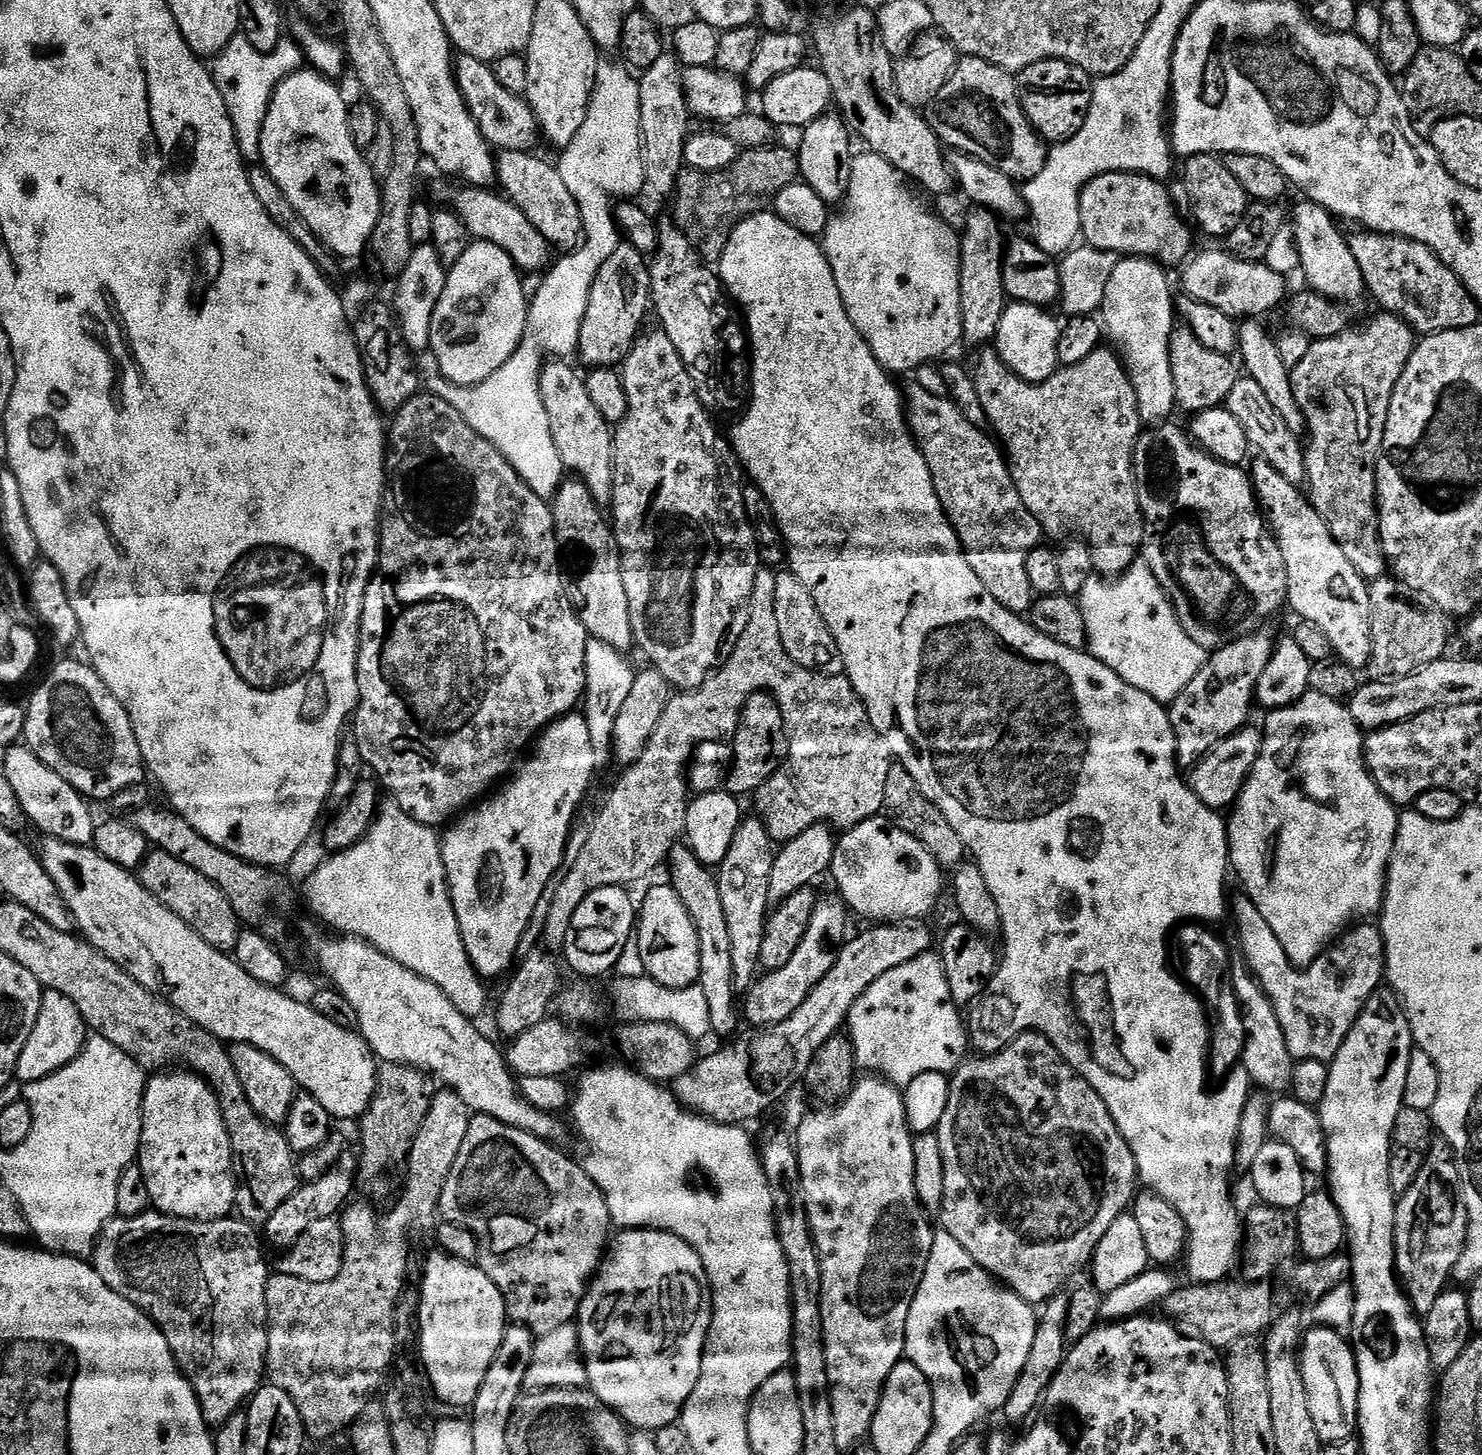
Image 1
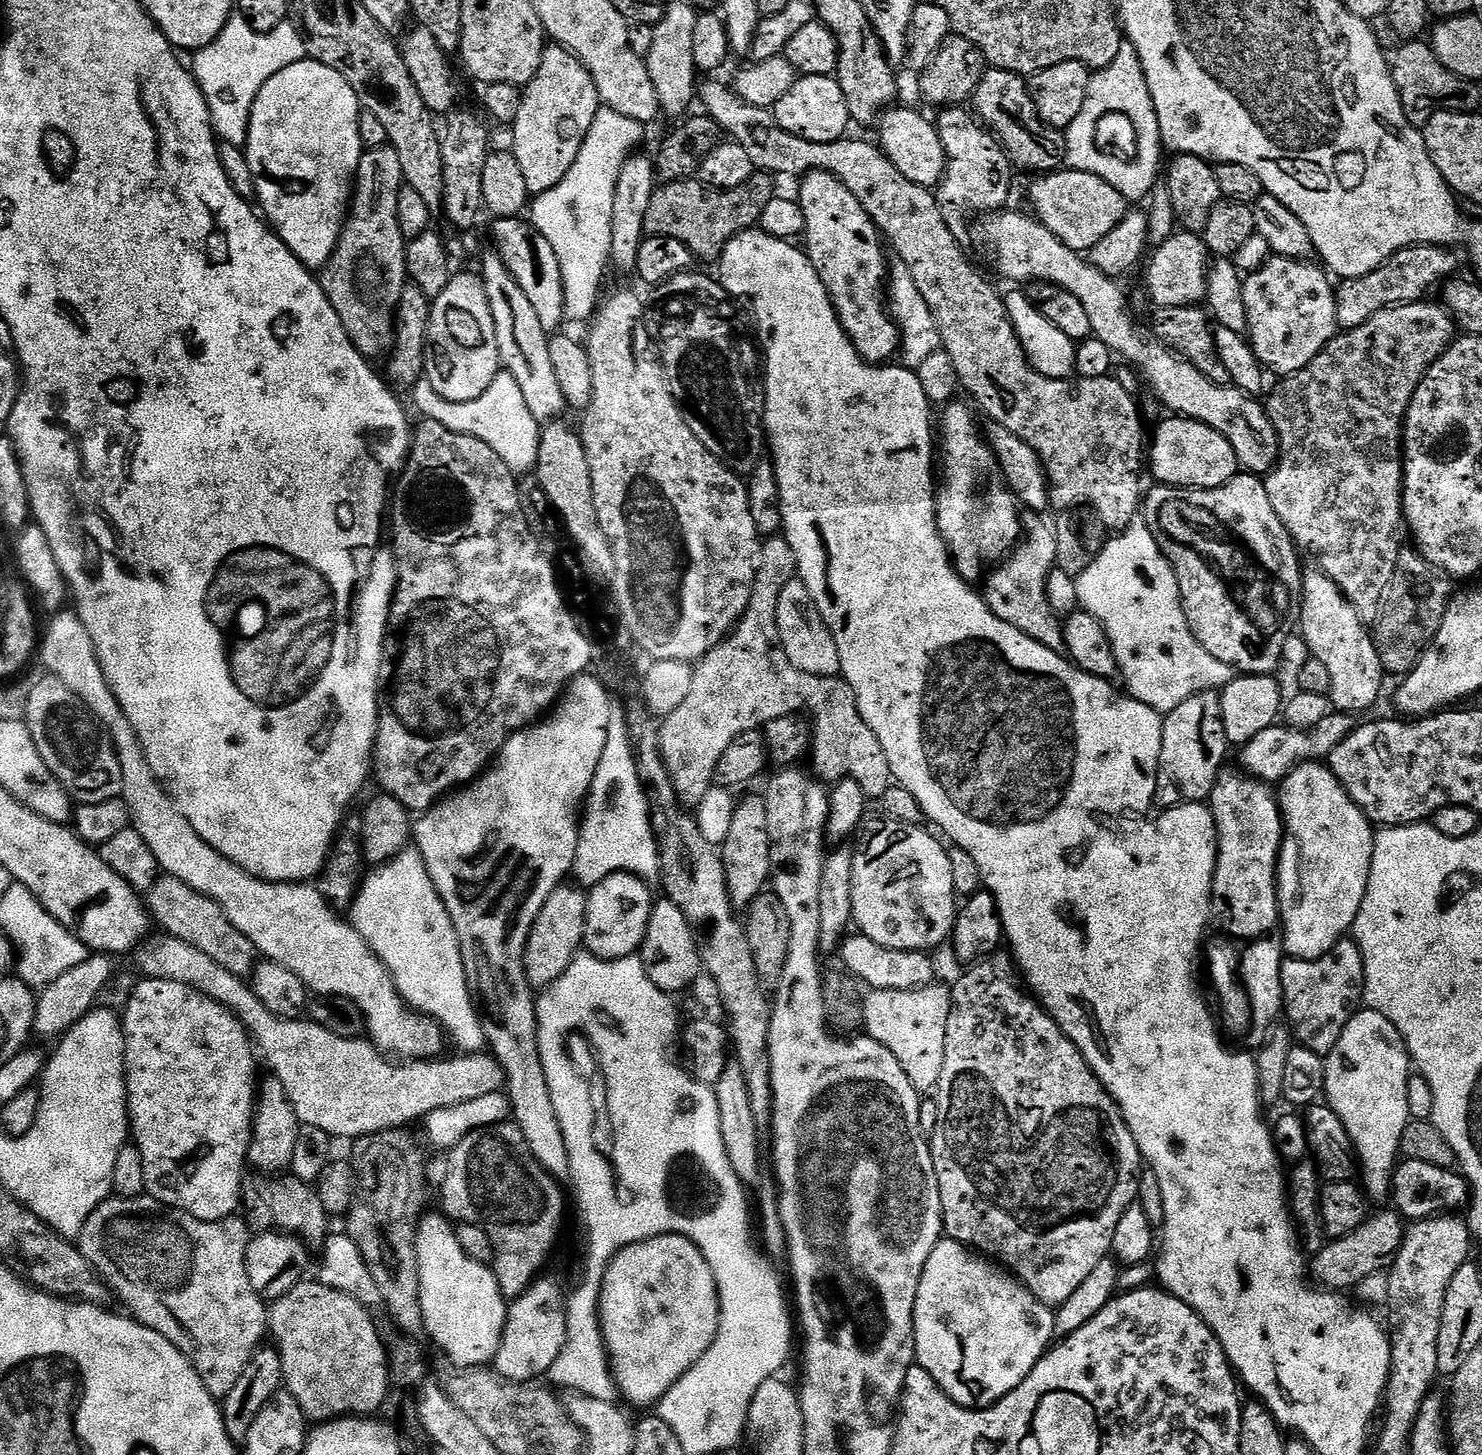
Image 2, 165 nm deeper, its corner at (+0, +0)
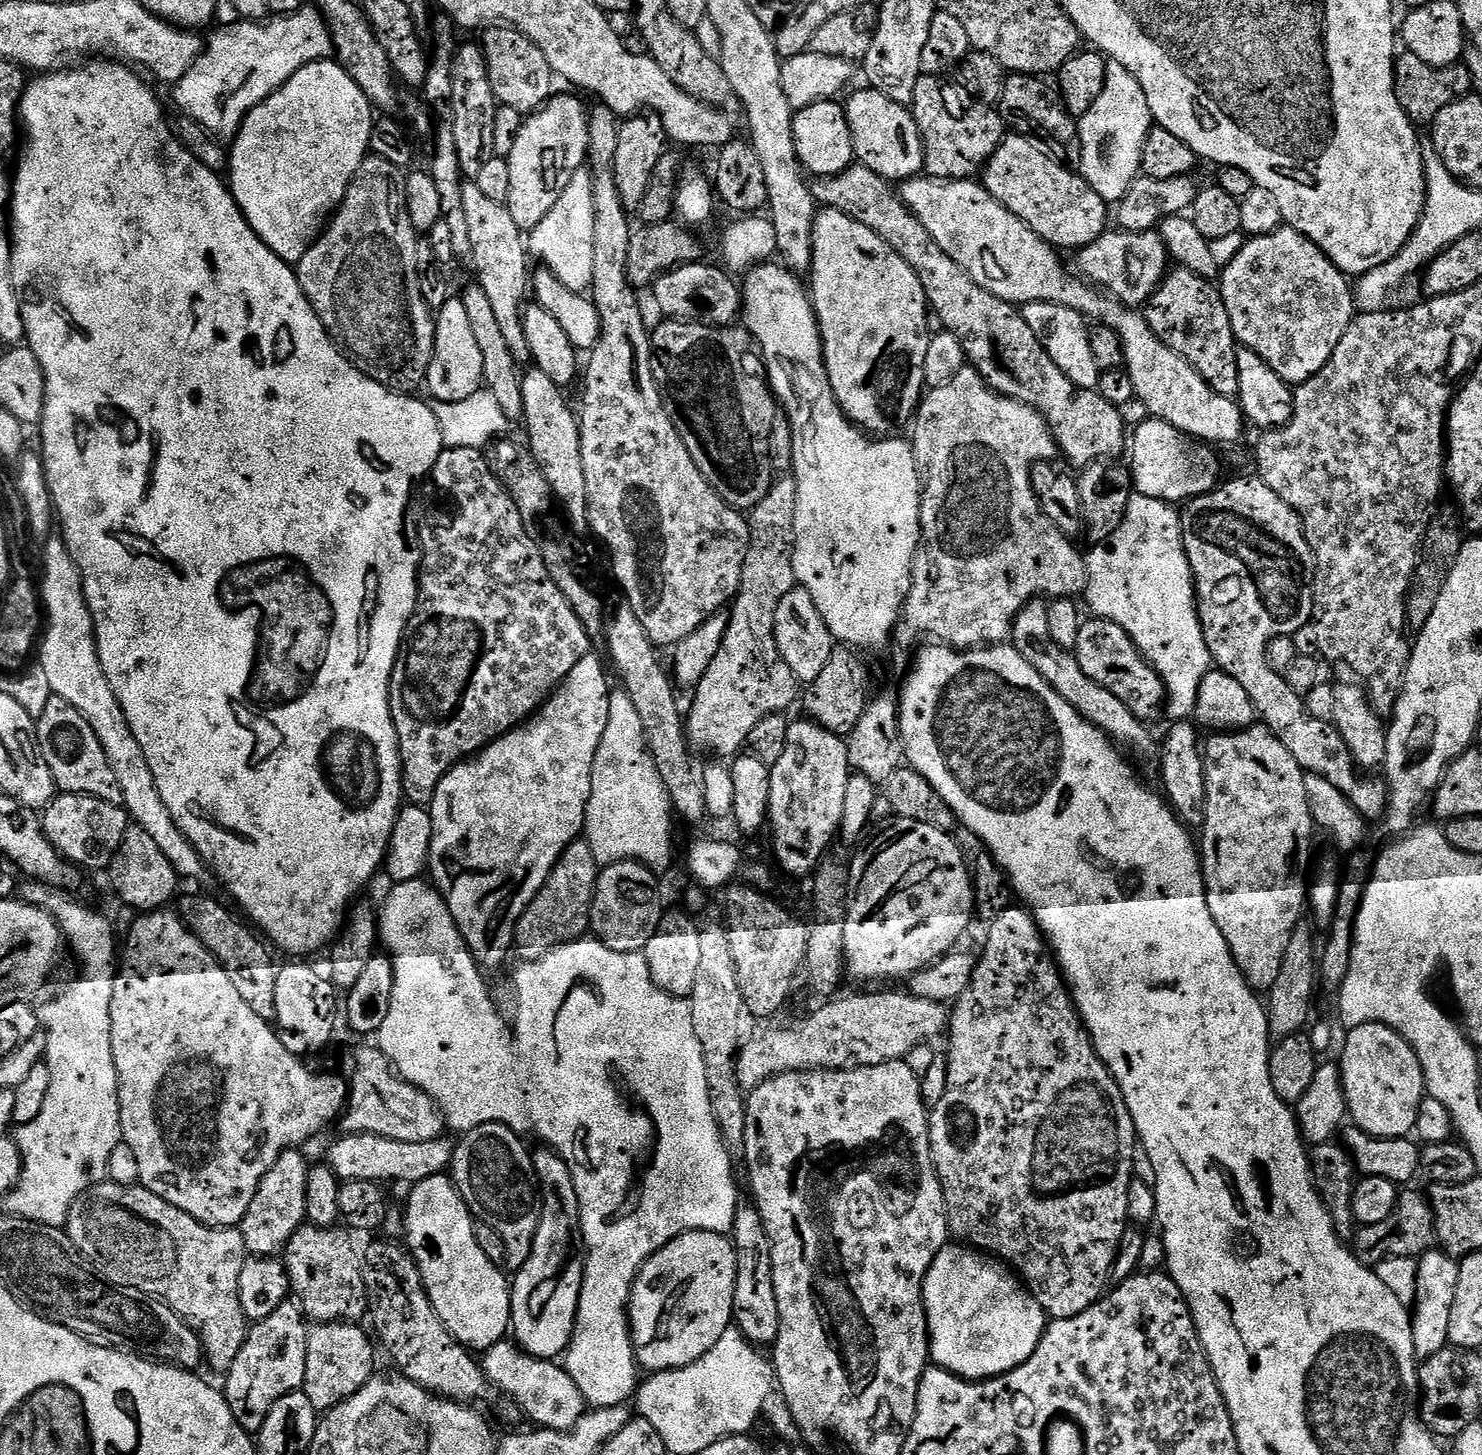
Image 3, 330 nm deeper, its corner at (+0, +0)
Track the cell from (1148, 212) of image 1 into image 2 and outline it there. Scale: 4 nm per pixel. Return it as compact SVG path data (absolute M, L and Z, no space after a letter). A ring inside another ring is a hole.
M1057 170L1037 175L1033 180L1036 181L1032 184L1032 210L1036 219L1047 226L1062 243L1081 254L1091 253L1093 246L1102 242L1102 238L1106 238L1106 234L1110 234L1110 230L1114 230L1130 211L1129 201L1125 200L1122 194L1118 194L1116 186L1094 174Z

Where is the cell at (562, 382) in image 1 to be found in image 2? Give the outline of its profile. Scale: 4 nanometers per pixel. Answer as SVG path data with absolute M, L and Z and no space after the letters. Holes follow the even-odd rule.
M489 250L478 269L484 281L486 296L490 302L490 312L494 314L494 330L498 338L498 354L503 371L510 373L514 382L522 389L522 398L530 414L541 422L556 422L563 412L569 411L568 402L562 394L554 365L550 358L549 329L542 326L530 298L522 294L522 286L510 274L510 270L502 262L495 251Z

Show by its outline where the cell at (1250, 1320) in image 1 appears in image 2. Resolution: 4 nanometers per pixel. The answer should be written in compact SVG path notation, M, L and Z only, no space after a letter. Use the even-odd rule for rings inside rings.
M1395 1210L1380 1212L1377 1216L1376 1213L1369 1215L1368 1221L1358 1226L1354 1234L1346 1234L1346 1238L1325 1243L1325 1248L1313 1260L1311 1257L1311 1279L1321 1289L1330 1292L1344 1294L1349 1290L1355 1290L1362 1282L1362 1278L1370 1278L1370 1274L1378 1274L1391 1268L1404 1241L1405 1231L1406 1221Z

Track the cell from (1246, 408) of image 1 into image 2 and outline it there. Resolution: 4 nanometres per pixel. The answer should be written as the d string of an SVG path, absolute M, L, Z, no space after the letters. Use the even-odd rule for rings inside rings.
M1001 210L995 214L989 215L983 221L984 224L984 244L992 251L992 256L996 259L996 268L1008 280L1017 280L1017 285L1024 286L1029 282L1038 280L1048 280L1052 284L1062 286L1082 302L1082 307L1086 309L1086 314L1090 317L1090 326L1095 336L1106 346L1110 346L1113 354L1125 356L1134 367L1140 368L1142 375L1148 379L1150 387L1156 391L1156 396L1169 408L1169 413L1177 417L1188 417L1192 420L1198 420L1206 423L1208 426L1218 430L1219 434L1225 436L1226 440L1234 448L1237 454L1239 467L1248 474L1267 474L1276 466L1280 459L1280 443L1278 434L1268 417L1267 407L1259 399L1247 396L1239 388L1216 384L1210 378L1202 374L1189 360L1181 358L1177 352L1172 352L1161 340L1156 339L1151 331L1142 329L1136 325L1136 320L1132 317L1132 308L1128 305L1128 296L1120 289L1121 281L1119 279L1102 274L1092 264L1091 259L1085 258L1081 253L1076 252L1070 246L1056 237L1047 226L1041 224L1035 215L1024 212L1008 212Z

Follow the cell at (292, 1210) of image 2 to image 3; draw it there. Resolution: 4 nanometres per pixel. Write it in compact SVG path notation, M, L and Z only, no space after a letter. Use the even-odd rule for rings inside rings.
M307 1222L290 1238L282 1253L282 1263L288 1269L288 1283L295 1299L304 1310L309 1321L321 1324L333 1322L360 1322L369 1311L367 1291L364 1281L364 1252L356 1245L357 1237L347 1227L333 1226L320 1228Z

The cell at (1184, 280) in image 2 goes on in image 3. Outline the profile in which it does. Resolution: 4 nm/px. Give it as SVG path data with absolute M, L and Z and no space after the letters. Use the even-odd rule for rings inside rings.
M1105 230L1094 242L1090 242L1085 248L1079 249L1080 256L1079 275L1083 279L1093 283L1097 288L1103 288L1110 296L1115 296L1123 304L1130 308L1139 309L1148 303L1148 299L1156 293L1165 276L1170 271L1170 255L1168 246L1160 236L1159 231L1150 232L1125 232L1123 230Z

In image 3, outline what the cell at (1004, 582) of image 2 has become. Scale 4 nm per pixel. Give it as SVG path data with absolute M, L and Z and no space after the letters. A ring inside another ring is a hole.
M1043 599L1031 600L1016 616L1012 624L1011 643L1024 655L1026 662L1046 678L1046 682L1074 710L1078 710L1085 720L1090 721L1095 728L1101 728L1113 741L1124 744L1136 744L1140 752L1148 748L1148 732L1145 721L1140 720L1129 710L1119 698L1114 698L1110 690L1098 686L1094 678L1086 678L1082 674L1082 666L1078 666L1075 655L1069 649L1058 646L1054 638L1050 638L1050 614L1048 604Z

